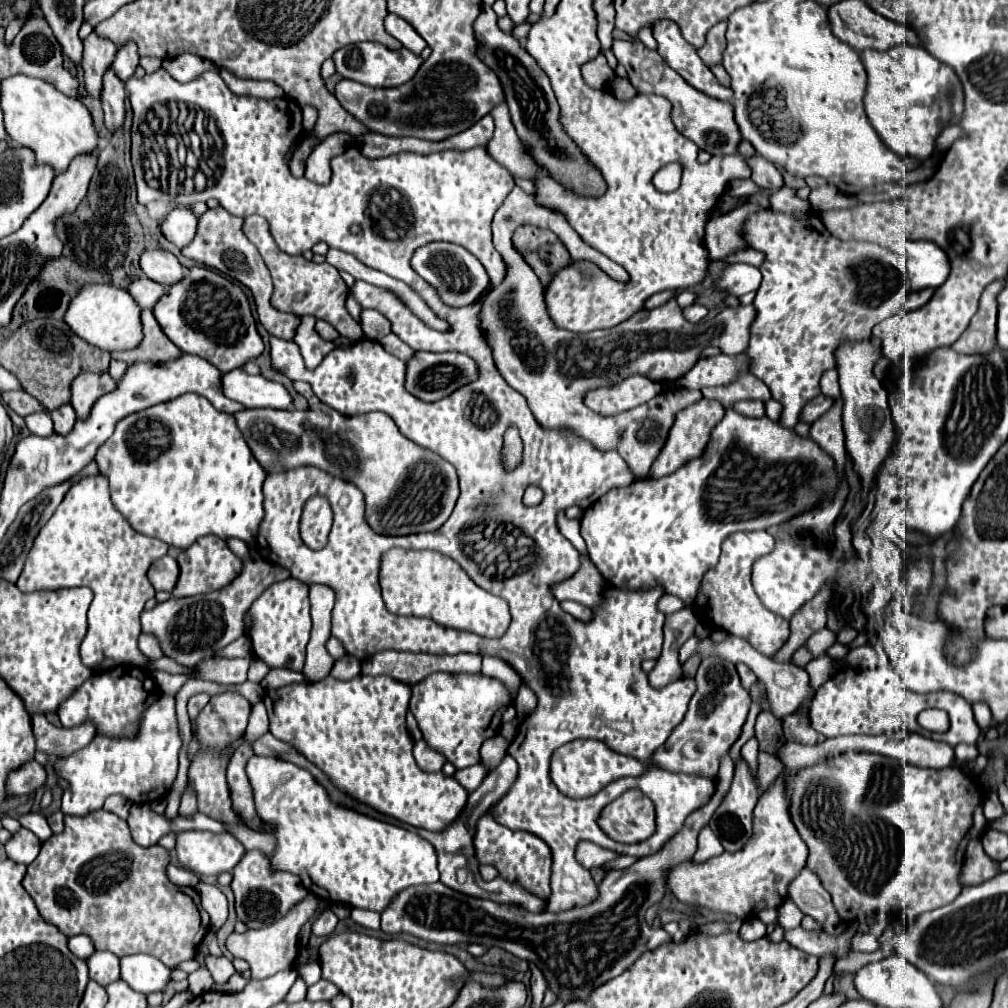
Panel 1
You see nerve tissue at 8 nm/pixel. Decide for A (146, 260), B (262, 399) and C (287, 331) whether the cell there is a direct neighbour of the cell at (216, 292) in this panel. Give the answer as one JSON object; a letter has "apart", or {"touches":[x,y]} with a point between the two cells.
{"A":{"touches":[179,280]},"B":{"touches":[231,370]},"C":{"touches":[218,272]}}

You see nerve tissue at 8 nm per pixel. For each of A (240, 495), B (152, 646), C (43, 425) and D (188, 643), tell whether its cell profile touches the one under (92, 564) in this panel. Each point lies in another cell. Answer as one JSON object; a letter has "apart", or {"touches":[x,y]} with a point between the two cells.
{"A":{"touches":[124,517]},"B":{"touches":[141,651]},"C":"apart","D":{"touches":[139,621]}}

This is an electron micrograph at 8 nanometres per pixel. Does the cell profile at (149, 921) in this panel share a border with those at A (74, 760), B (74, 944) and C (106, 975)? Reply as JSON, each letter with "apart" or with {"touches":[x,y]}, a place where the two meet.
{"A":{"touches":[83,815]},"B":{"touches":[85,935]},"C":{"touches":[109,952]}}

